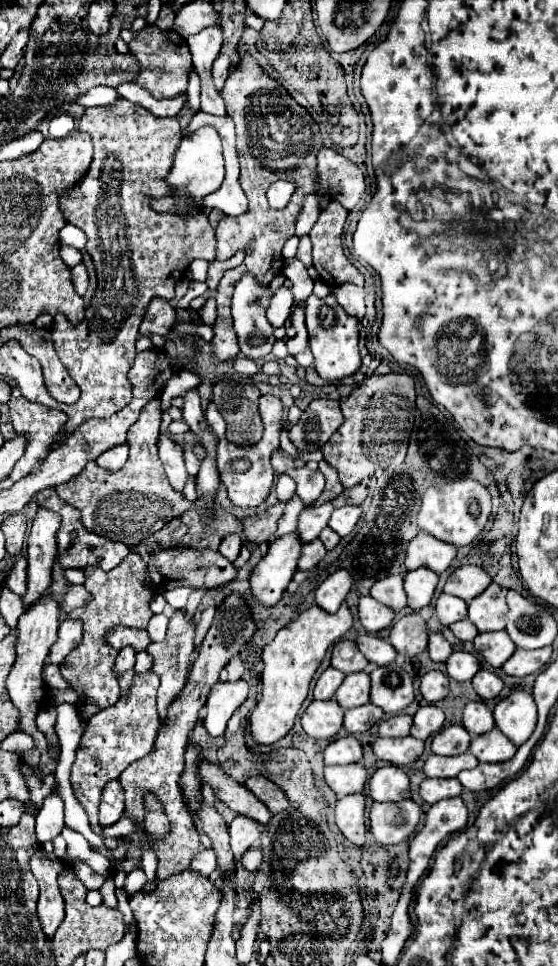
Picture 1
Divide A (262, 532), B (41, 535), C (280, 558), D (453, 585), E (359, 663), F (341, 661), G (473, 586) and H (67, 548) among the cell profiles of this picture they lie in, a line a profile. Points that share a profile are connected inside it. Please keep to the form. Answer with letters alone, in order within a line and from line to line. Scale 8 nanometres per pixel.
A
B
C
D G
E F
H

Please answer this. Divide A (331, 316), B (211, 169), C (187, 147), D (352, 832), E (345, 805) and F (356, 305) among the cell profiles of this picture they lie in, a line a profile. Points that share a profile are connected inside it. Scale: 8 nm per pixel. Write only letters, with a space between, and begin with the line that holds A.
A
B C
D E
F

